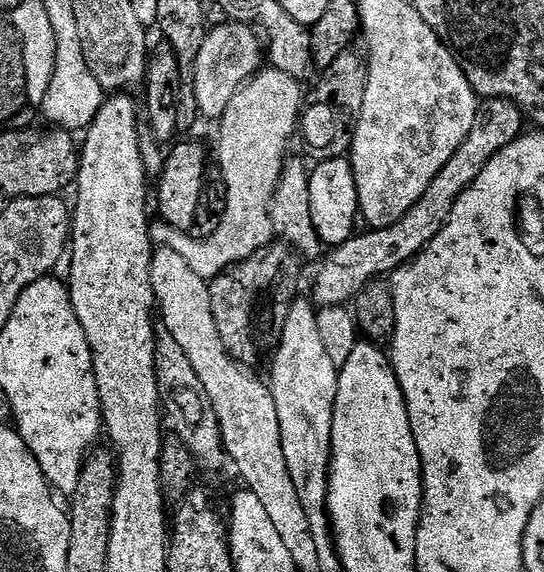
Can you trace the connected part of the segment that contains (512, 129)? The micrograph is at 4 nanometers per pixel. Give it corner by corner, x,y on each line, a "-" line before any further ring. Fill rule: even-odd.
495,98
494,100
482,99
477,106
475,114
475,126
471,126
471,134
459,146
459,150
435,174
431,186
415,202
415,206
399,222
395,222
390,228
378,228
376,230
365,230
360,234
354,234
350,240
336,245
333,252
320,261
321,269
317,272
317,281
313,284
313,296
311,300
314,305
321,308
340,308
356,301
357,295
363,290
365,284
372,280
388,277
390,274
408,264
410,260
417,257
429,243
441,233
443,226
451,218
451,210
455,210
455,202
483,174
483,166
503,150
503,146
511,146
518,136
522,135
521,128
527,124
526,117
521,108
510,100
-
349,300
349,301
348,301

